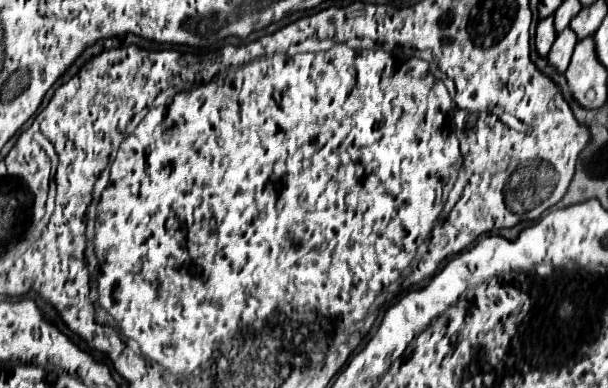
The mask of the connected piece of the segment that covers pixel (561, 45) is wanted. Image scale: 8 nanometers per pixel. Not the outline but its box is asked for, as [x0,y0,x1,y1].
[548,27,576,73]

